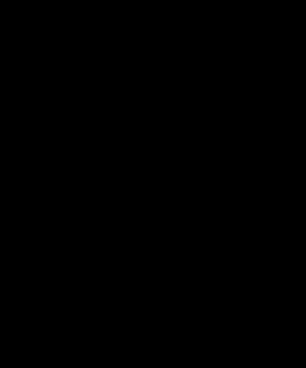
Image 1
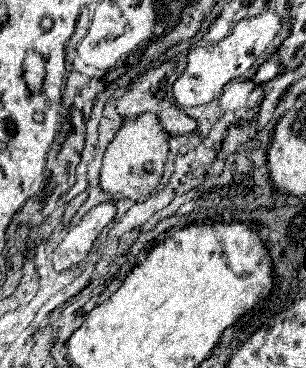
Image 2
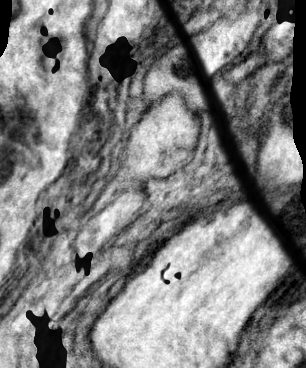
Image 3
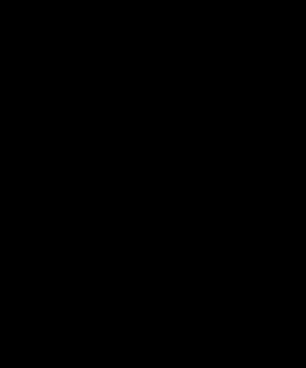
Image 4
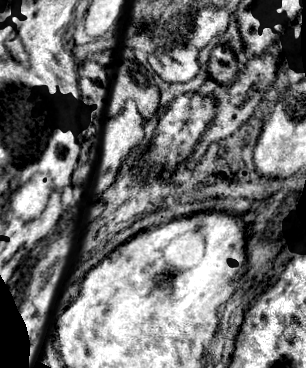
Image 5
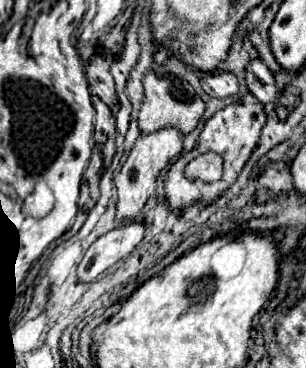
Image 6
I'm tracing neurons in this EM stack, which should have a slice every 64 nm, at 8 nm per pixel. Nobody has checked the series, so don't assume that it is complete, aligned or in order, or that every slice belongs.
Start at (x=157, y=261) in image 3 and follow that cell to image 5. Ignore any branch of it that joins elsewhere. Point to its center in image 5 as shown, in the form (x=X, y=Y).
(x=142, y=327)

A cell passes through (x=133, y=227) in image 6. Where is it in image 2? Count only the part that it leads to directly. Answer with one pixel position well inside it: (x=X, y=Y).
(x=77, y=243)

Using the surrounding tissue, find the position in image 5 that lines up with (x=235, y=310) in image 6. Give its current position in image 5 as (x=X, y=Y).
(x=200, y=299)

